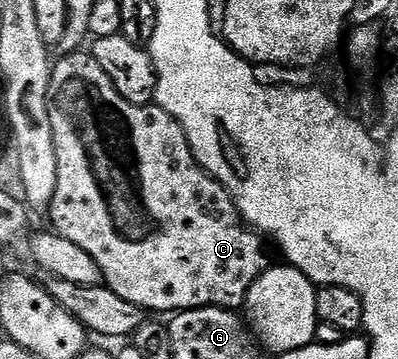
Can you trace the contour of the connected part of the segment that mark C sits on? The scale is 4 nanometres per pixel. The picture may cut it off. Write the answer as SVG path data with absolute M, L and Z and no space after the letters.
M75 52L62 54L53 63L48 88L48 112L52 120L52 140L56 144L56 190L50 200L48 217L53 233L64 236L64 240L72 240L79 248L84 248L92 260L96 260L96 268L100 268L103 283L120 300L128 300L128 304L136 304L141 310L158 314L173 315L183 310L195 310L201 306L222 306L225 310L237 311L246 301L246 294L253 282L267 265L266 254L262 251L263 239L245 222L240 220L238 209L234 207L234 197L219 182L203 170L199 162L195 162L194 153L186 139L184 128L157 104L137 106L128 104L120 92L104 76L104 68L96 64L93 53Z

